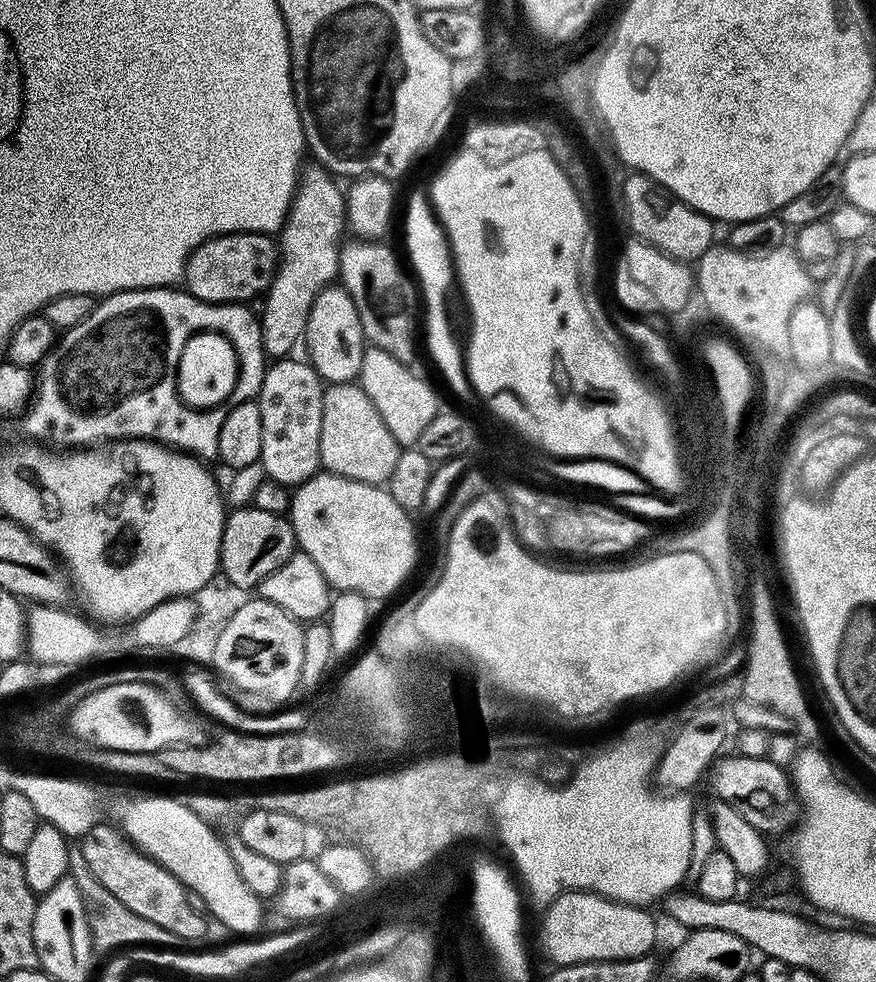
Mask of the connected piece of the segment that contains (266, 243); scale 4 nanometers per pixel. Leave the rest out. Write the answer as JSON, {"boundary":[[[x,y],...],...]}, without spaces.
{"boundary":[[[227,232],[221,236],[215,236],[210,238],[206,242],[202,242],[202,246],[198,246],[190,254],[190,258],[186,262],[184,267],[184,279],[182,281],[183,287],[191,294],[194,298],[198,298],[202,302],[207,304],[244,304],[245,302],[252,302],[252,300],[257,296],[257,298],[263,297],[267,293],[268,287],[272,284],[272,278],[276,275],[276,266],[278,263],[278,244],[271,235],[262,232]]]}

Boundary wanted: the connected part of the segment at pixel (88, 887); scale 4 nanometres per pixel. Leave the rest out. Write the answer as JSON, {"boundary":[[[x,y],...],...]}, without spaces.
{"boundary":[[[79,846],[69,847],[67,875],[76,883],[80,891],[88,919],[88,929],[92,935],[92,947],[97,953],[112,954],[117,950],[127,949],[124,948],[127,944],[156,944],[152,946],[160,950],[172,950],[177,947],[177,938],[174,934],[170,934],[170,930],[162,930],[162,926],[157,926],[146,918],[138,918],[134,910],[126,910],[126,906],[122,906],[122,902],[118,902],[118,898],[114,898],[114,894],[110,894],[110,890],[106,890],[106,886],[102,886],[98,878],[94,878]]]}

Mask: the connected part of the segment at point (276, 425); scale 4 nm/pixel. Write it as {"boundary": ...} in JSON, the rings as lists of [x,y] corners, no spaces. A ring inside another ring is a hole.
{"boundary":[[[280,358],[269,363],[258,393],[262,410],[262,450],[259,462],[264,467],[265,477],[283,486],[302,485],[322,468],[320,435],[325,385],[312,369],[311,363],[292,359]]]}

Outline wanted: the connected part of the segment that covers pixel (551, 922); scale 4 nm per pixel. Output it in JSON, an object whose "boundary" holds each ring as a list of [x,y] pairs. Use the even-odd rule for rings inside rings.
{"boundary":[[[569,890],[551,901],[546,911],[540,924],[540,948],[556,966],[636,960],[649,955],[656,944],[656,920],[644,906],[619,904],[597,892]]]}

